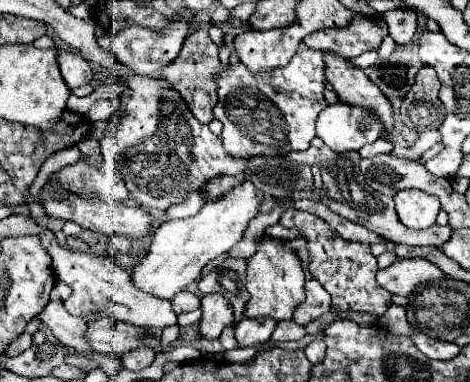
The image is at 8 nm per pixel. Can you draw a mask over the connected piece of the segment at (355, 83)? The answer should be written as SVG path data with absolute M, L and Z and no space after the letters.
M322 52L326 64L326 80L336 90L338 98L352 106L366 106L374 110L384 124L384 132L392 128L392 106L380 94L380 88L356 66L352 66L346 58L340 58L332 52Z

